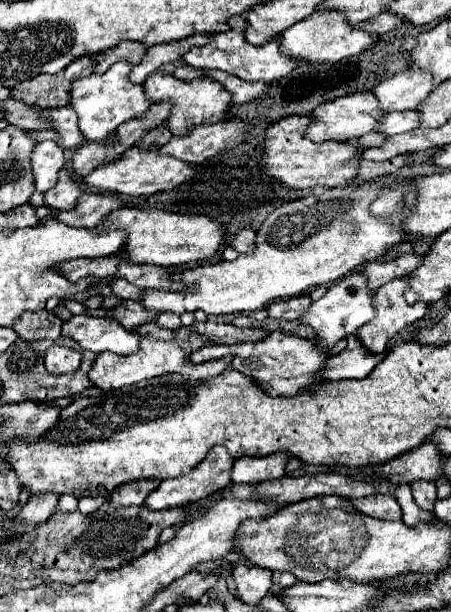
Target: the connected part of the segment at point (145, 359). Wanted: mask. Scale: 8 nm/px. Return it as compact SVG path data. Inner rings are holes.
M143 335L139 351L133 353L133 355L115 357L115 353L99 353L93 367L91 367L91 371L89 371L89 379L99 389L111 391L111 389L133 385L133 383L139 383L143 379L151 379L151 377L165 375L165 373L191 375L193 373L193 363L187 361L187 355L193 353L195 349L205 347L205 345L209 345L209 341L201 339L197 335L191 335L187 341L179 341L179 337L173 337L171 341L161 341L161 339L153 339L149 335Z

